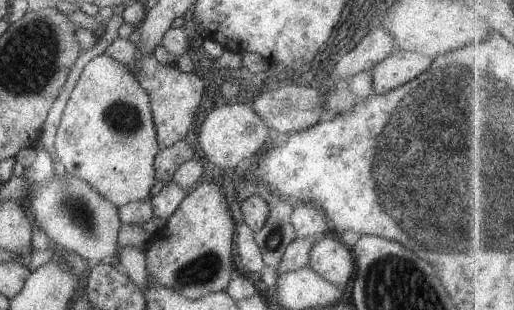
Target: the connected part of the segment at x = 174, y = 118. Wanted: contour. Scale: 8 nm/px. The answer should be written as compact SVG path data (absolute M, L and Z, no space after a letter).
M116 37L104 53L137 73L136 79L150 98L152 118L156 126L159 149L167 148L183 138L190 138L195 114L203 105L204 84L193 73L182 73L174 65L160 64L153 55L142 55L138 46L128 39Z

